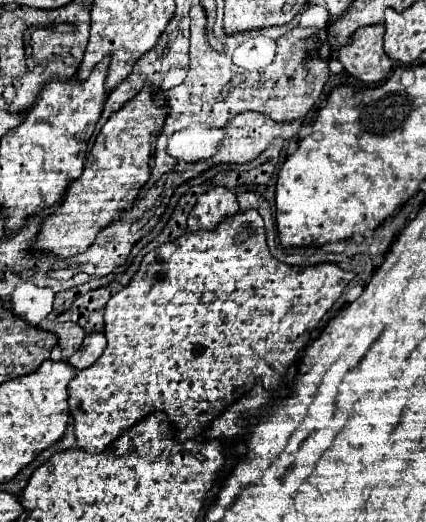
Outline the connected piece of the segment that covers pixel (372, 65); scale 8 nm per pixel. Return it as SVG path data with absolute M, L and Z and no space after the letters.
M381 23L361 27L353 35L351 45L339 49L339 61L349 75L363 83L379 83L389 75L393 61L383 51L383 35L385 27Z

